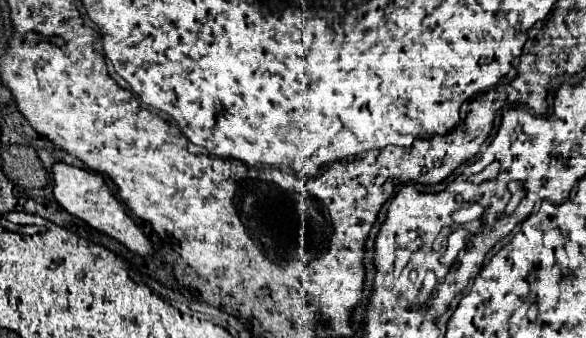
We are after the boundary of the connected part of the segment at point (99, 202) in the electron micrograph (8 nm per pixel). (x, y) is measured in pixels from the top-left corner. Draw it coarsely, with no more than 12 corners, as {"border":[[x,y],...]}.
{"border":[[52,166],[54,198],[142,258],[152,244],[96,172]]}

